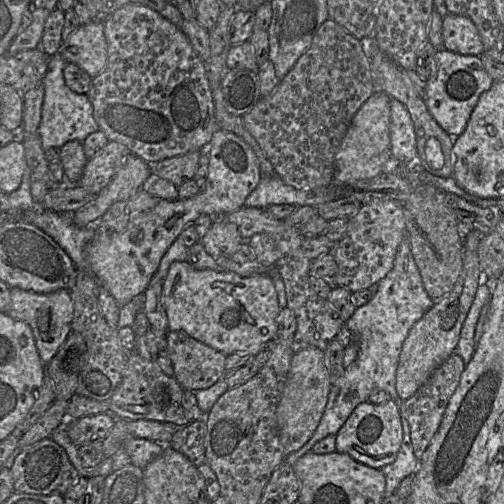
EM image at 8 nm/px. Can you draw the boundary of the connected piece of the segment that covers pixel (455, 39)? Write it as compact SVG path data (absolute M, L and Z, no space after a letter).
M447 14L443 17L442 47L461 55L480 56L483 53L475 24L463 15Z

